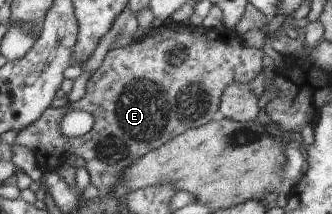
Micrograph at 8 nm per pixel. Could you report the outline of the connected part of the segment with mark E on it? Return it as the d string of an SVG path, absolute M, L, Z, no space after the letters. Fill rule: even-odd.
M171 23L159 26L159 34L153 39L132 41L129 45L109 50L105 60L101 61L98 69L89 77L85 85L83 97L75 103L69 102L69 107L78 111L91 113L94 123L88 133L79 137L63 137L59 133L59 119L64 108L48 108L35 124L21 129L16 137L16 144L33 149L37 155L37 163L53 161L55 147L63 155L72 154L85 161L85 170L89 173L90 185L100 192L112 191L119 185L119 175L133 161L143 157L153 149L159 149L165 142L171 141L173 135L184 133L187 129L197 129L207 121L212 121L213 114L218 110L218 103L225 87L233 81L248 83L257 77L262 67L264 53L259 49L245 46L234 32L226 32L222 27L206 30Z

